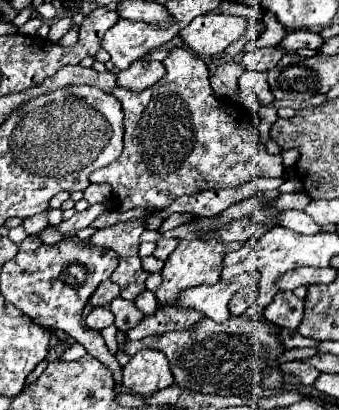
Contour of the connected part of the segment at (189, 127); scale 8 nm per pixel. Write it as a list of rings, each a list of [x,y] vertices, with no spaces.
[[[174,48],[164,60],[170,70],[154,88],[134,96],[124,88],[116,88],[110,94],[122,104],[124,112],[124,150],[116,162],[90,174],[90,182],[108,182],[112,186],[112,202],[118,212],[132,208],[166,208],[184,194],[196,194],[202,190],[236,188],[258,176],[280,178],[284,174],[280,154],[270,156],[262,150],[258,136],[258,118],[246,108],[232,108],[214,96],[208,82],[208,66],[186,48]]]

